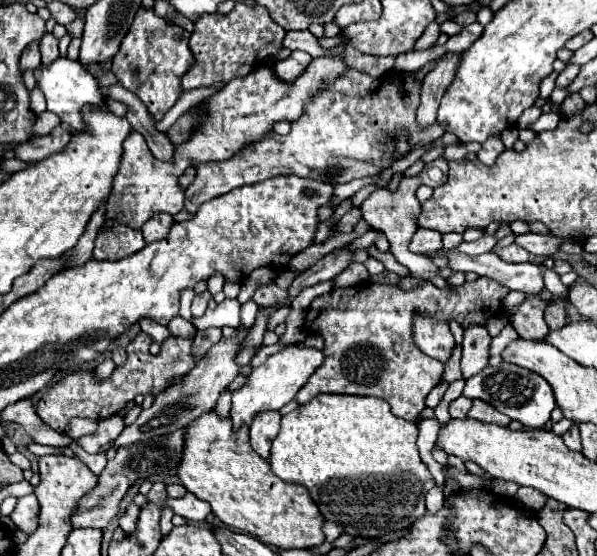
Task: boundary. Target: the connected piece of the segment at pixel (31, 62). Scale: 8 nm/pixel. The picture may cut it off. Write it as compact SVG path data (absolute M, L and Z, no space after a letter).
M32 42L26 46L26 50L20 56L20 72L26 70L36 70L40 66L40 50L38 50L38 42Z

